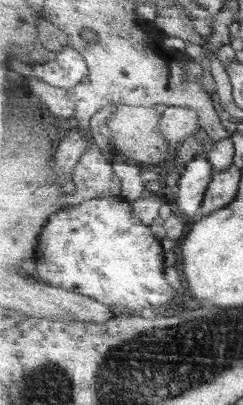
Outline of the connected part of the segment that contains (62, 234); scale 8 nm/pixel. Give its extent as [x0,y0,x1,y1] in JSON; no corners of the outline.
[35,195,177,315]

